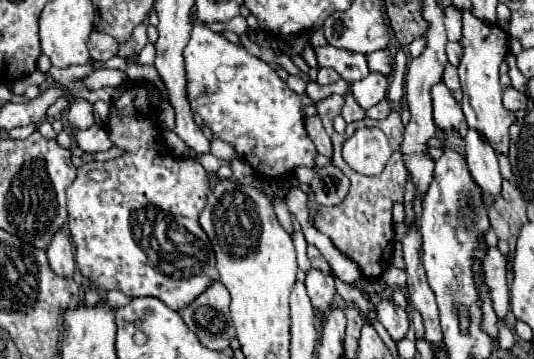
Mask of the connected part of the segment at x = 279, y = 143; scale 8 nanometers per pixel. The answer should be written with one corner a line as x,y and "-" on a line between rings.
195,23
183,51
187,71
187,97
215,137
231,143
263,179
291,177
299,165
313,167
317,149
305,131
301,97
281,81
273,67
233,45
221,33

